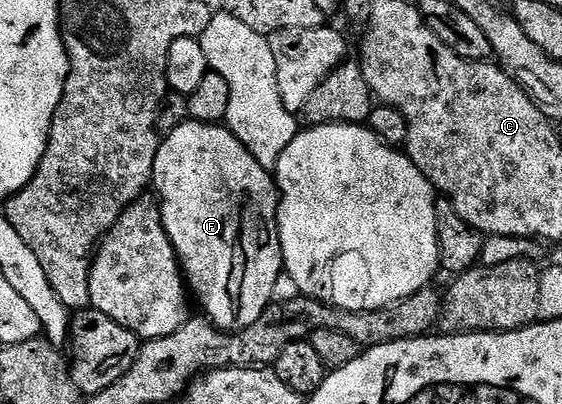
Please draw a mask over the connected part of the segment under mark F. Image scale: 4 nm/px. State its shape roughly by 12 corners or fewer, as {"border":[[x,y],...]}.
{"border":[[223,124],[162,137],[153,188],[222,332],[285,272],[274,175]]}

